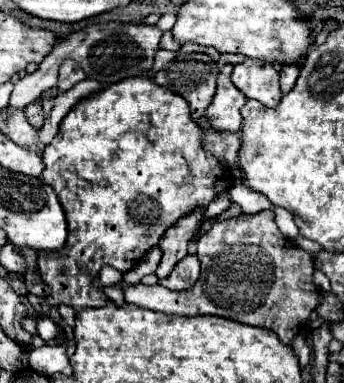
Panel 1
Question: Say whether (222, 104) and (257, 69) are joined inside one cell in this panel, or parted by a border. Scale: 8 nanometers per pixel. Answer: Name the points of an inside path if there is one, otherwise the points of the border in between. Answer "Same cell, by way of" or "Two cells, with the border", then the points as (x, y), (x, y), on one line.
Two cells, with the border (233, 65), (232, 82), (247, 99)

